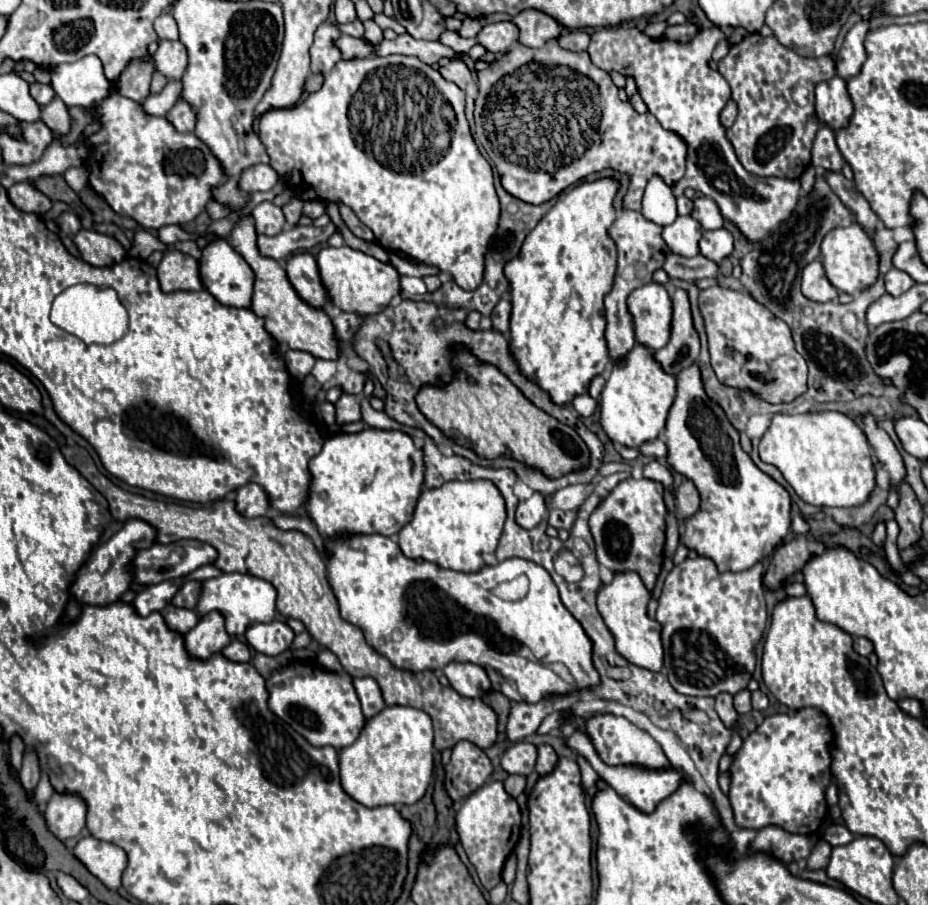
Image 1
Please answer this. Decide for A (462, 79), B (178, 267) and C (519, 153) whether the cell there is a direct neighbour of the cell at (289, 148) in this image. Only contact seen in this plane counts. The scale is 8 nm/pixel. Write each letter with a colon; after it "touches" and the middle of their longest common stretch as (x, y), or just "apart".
A: touches (451, 81)
B: apart
C: touches (473, 137)

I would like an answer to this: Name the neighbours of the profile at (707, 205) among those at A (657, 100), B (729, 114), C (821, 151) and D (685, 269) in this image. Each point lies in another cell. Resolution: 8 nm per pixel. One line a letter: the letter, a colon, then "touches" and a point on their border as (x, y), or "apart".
A: touches (716, 204)
B: apart
C: apart
D: apart

